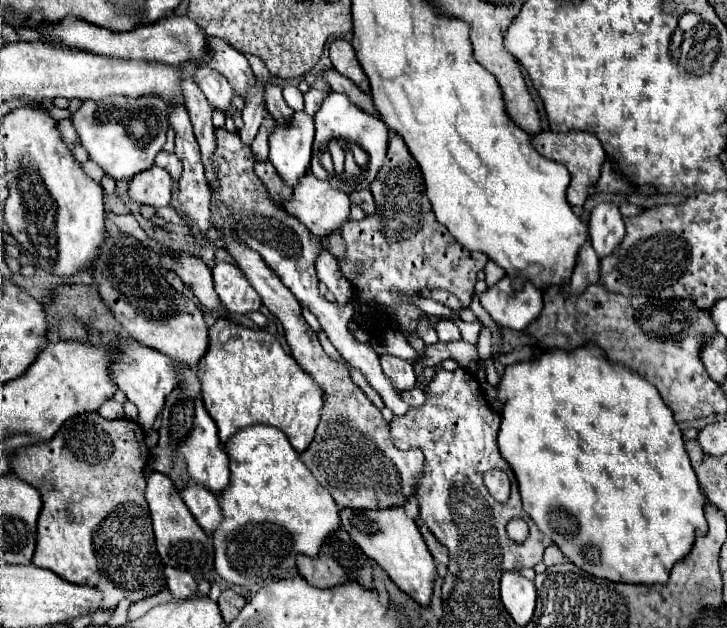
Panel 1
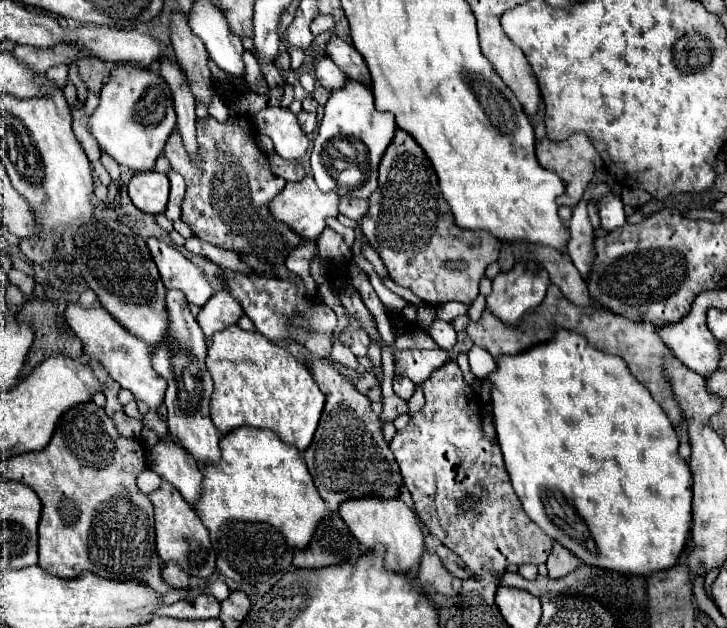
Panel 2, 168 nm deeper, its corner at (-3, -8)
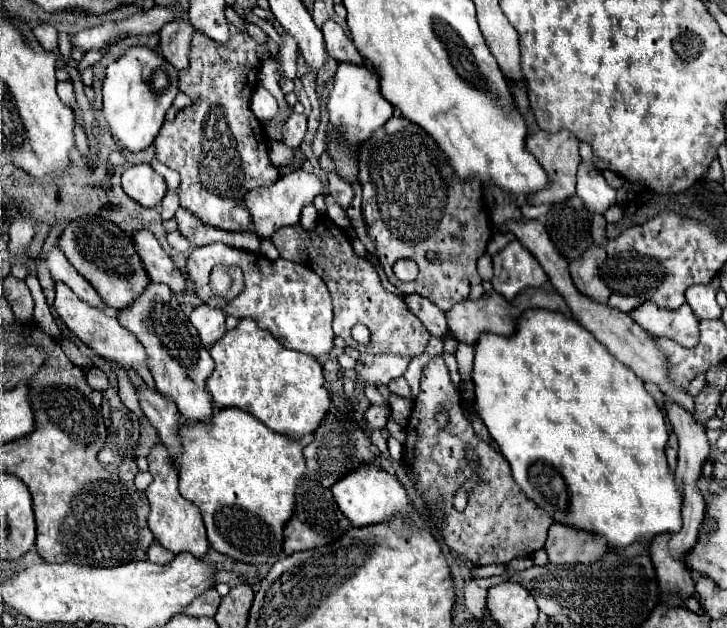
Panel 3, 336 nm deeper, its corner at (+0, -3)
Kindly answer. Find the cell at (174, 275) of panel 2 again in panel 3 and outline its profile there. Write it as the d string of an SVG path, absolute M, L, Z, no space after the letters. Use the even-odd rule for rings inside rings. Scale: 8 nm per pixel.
M136 231L134 239L136 239L136 249L144 259L144 269L148 271L150 281L164 283L174 293L184 293L188 289L188 279L172 265L174 261L162 249L158 239L150 231Z

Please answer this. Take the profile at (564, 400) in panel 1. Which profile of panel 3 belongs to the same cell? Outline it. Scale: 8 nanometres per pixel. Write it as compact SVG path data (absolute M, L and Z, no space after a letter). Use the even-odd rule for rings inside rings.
M526 309L512 339L484 335L474 349L476 411L510 463L518 487L540 509L552 509L554 523L600 535L610 549L624 549L662 533L680 531L682 493L664 455L668 443L666 419L646 393L642 379L622 365L590 331L560 313Z

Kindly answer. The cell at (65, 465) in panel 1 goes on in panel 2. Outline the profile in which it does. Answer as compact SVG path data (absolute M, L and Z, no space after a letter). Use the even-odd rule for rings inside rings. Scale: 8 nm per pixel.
M95 402L69 408L53 432L51 442L39 452L25 452L5 460L5 478L23 482L35 490L43 510L39 520L39 566L61 578L75 578L83 570L111 580L141 580L155 592L167 594L171 586L163 582L159 572L159 556L155 550L153 504L139 492L135 478L147 468L145 448L139 440L123 438L111 418Z

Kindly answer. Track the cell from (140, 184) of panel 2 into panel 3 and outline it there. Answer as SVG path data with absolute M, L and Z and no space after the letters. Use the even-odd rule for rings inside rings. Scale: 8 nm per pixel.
M148 163L132 165L122 173L122 187L142 207L160 205L166 193L166 181Z

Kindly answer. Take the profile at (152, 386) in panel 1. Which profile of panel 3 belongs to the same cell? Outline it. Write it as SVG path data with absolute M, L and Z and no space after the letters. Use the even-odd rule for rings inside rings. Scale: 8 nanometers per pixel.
M56 283L56 299L54 299L54 307L62 319L62 323L78 337L82 339L96 355L116 363L118 367L126 369L126 371L136 371L136 367L148 367L148 357L146 357L146 351L144 347L136 341L136 337L126 331L120 323L118 323L118 317L116 315L108 315L106 309L98 309L98 307L92 307L88 305L86 301L78 299L76 293L70 291L68 285L64 283Z

